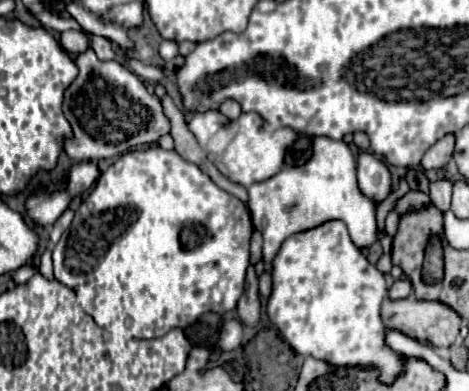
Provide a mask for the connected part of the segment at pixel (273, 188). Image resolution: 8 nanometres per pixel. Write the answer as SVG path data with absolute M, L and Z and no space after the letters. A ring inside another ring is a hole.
M330 137L314 139L314 153L306 165L284 167L274 177L252 183L248 187L248 205L254 215L254 227L264 235L264 263L270 271L270 261L278 253L282 241L302 229L310 229L328 219L342 219L350 231L354 245L370 247L376 241L376 213L372 201L358 189L356 159L344 141ZM326 199L326 207L322 205Z

